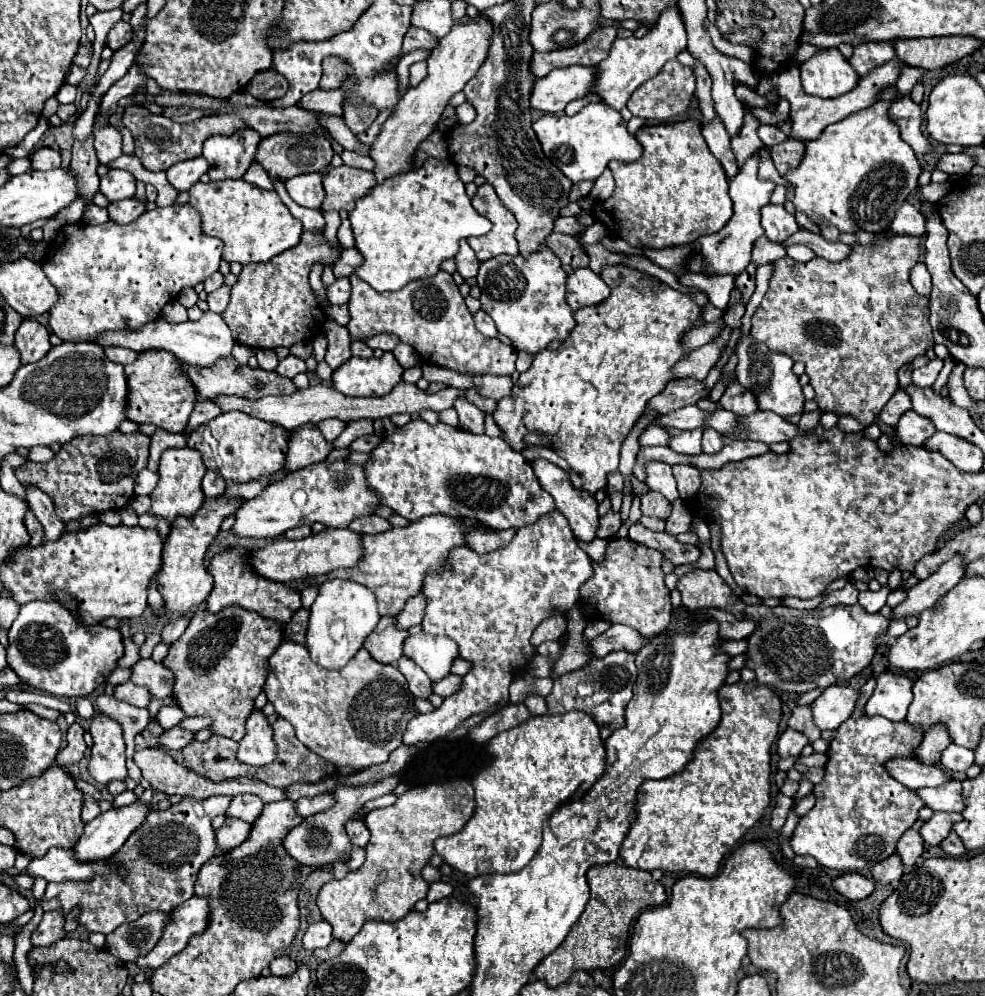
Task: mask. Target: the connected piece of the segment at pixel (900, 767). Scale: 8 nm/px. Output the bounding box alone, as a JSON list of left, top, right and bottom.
[885,757,949,789]

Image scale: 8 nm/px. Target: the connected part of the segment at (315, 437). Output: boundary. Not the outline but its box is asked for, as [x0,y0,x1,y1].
[287,423,333,471]

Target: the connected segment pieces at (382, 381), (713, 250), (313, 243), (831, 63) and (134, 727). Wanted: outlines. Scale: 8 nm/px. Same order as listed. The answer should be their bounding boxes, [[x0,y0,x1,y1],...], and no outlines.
[[333,353,403,397],[699,157,775,277],[221,231,341,349],[801,49,859,99],[97,694,149,784]]

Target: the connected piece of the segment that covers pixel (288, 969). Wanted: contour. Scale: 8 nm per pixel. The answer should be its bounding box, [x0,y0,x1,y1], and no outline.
[271,957,297,977]

